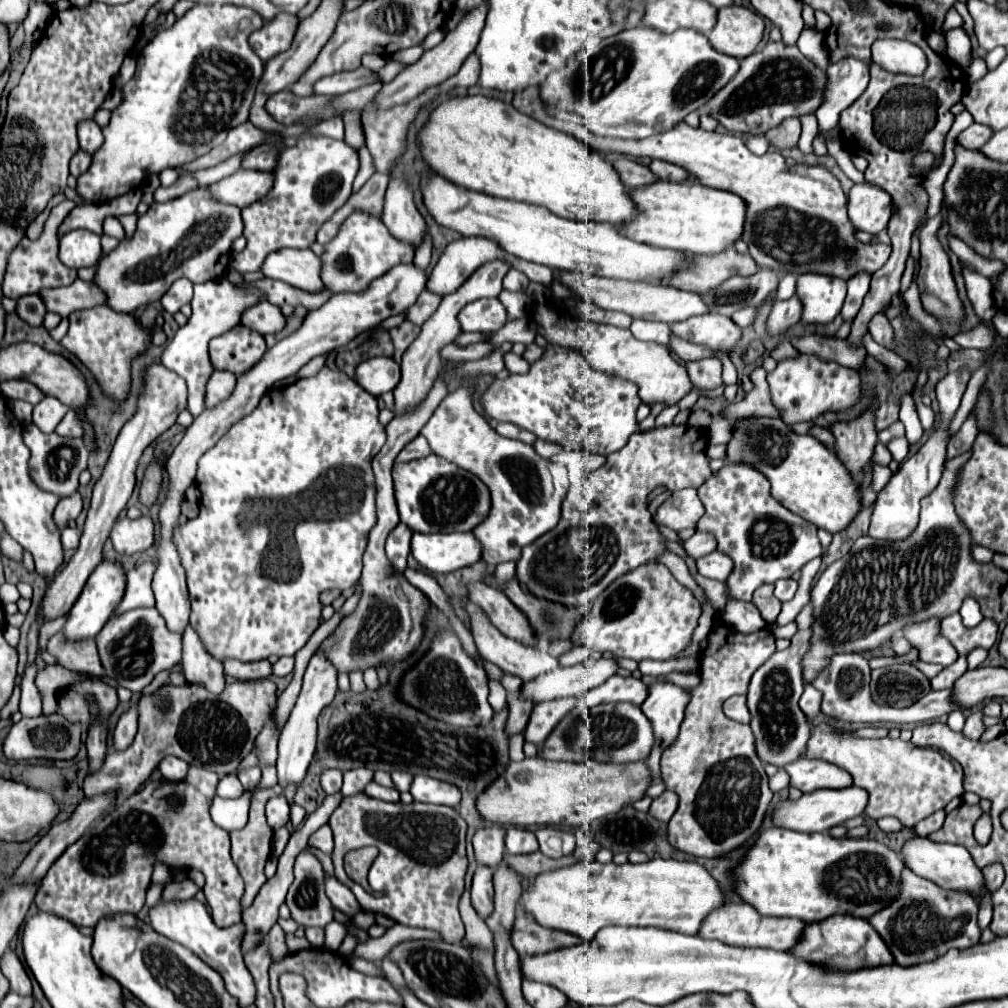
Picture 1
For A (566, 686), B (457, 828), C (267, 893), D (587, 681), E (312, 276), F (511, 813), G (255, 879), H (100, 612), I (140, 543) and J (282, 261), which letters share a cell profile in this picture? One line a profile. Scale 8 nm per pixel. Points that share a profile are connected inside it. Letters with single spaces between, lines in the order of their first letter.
A D
B
C
E J
F
G
H
I

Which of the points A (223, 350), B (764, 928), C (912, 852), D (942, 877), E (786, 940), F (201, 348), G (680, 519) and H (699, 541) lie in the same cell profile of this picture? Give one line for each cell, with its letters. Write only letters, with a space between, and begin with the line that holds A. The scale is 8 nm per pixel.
A
B E
C D
F
G
H

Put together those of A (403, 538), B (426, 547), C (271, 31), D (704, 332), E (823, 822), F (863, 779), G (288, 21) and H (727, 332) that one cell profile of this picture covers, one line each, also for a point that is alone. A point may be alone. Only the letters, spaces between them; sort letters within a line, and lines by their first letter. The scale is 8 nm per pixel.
A
B
C G
D H
E
F

